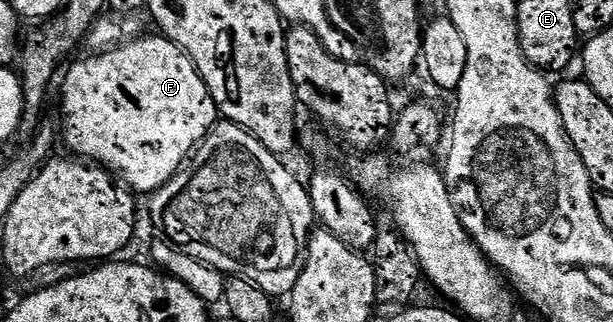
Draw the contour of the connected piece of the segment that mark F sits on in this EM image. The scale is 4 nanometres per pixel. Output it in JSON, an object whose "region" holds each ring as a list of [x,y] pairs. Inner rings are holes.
{"region":[[[165,36],[157,37],[127,41],[112,50],[90,56],[94,58],[76,63],[62,82],[60,138],[63,143],[66,141],[70,149],[67,151],[109,170],[115,176],[121,178],[122,174],[121,181],[138,196],[160,189],[165,182],[173,183],[174,173],[183,169],[182,161],[220,118],[218,106],[192,60],[178,43]]]}

